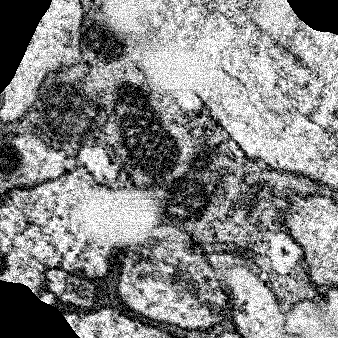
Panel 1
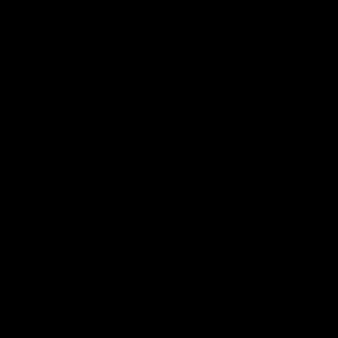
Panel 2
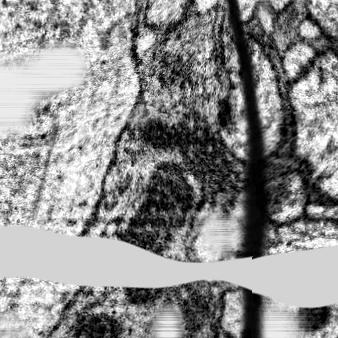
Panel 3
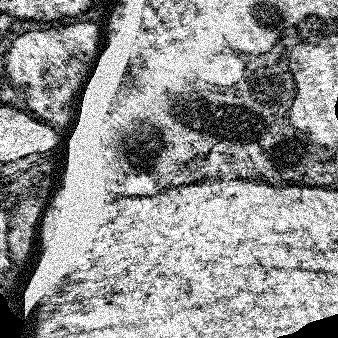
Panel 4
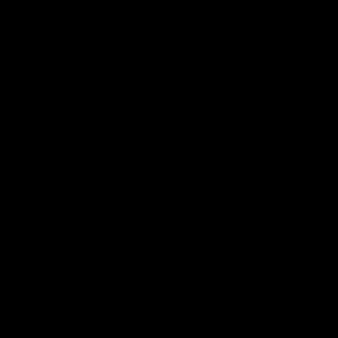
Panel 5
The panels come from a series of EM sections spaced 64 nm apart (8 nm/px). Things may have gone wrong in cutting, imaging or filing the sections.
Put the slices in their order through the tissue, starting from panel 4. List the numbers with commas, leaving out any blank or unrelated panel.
4, 3, 1

